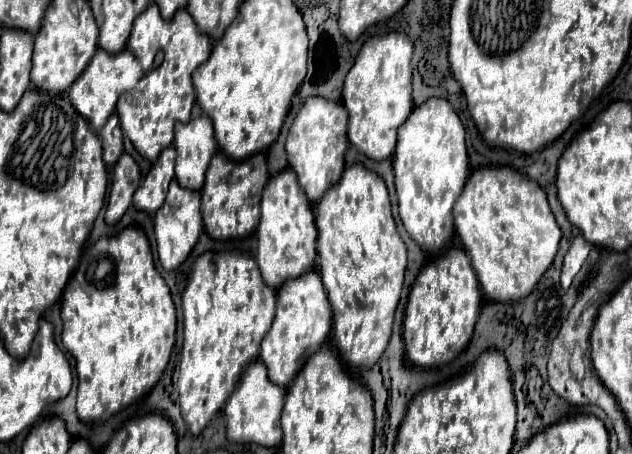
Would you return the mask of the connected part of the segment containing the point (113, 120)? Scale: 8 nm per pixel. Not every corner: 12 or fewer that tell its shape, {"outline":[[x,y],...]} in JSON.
{"outline":[[112,114],[100,130],[104,162],[114,166],[122,154],[122,128]]}

